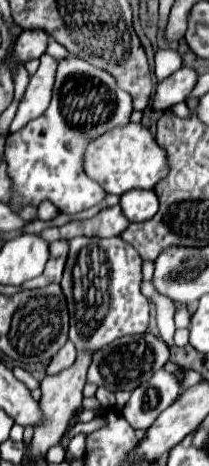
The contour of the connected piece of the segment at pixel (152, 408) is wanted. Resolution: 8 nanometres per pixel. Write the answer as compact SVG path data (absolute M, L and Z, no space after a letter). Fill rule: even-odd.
M160 370L132 392L130 400L122 410L122 416L132 428L146 430L168 406L178 400L178 396L180 388L174 376L170 372Z

